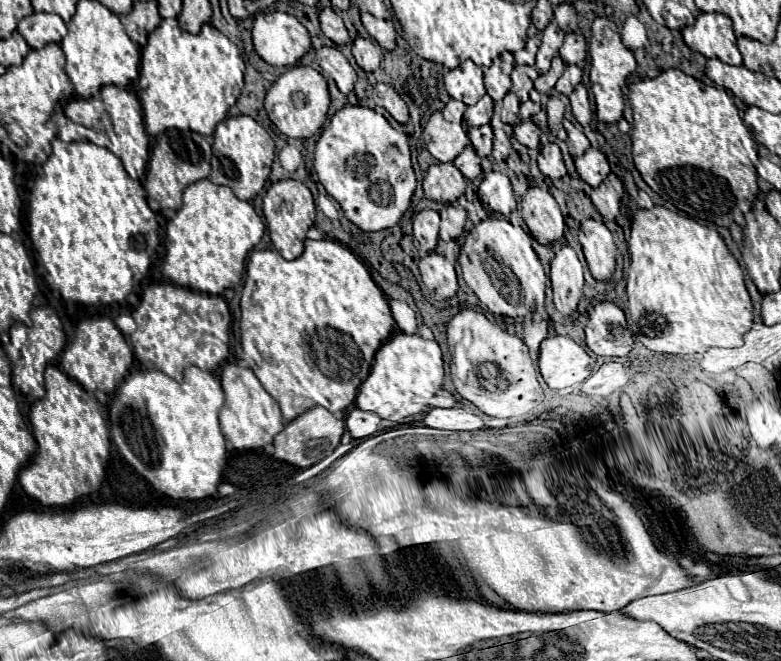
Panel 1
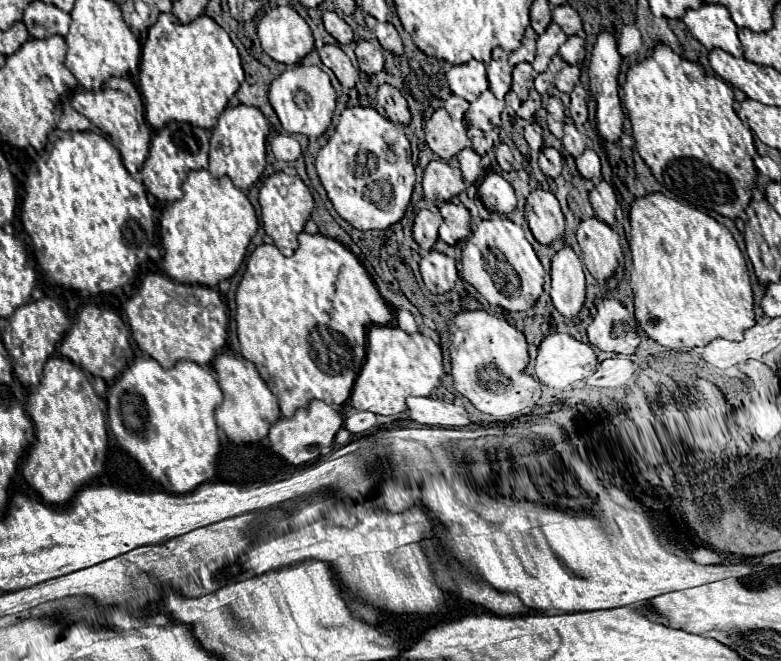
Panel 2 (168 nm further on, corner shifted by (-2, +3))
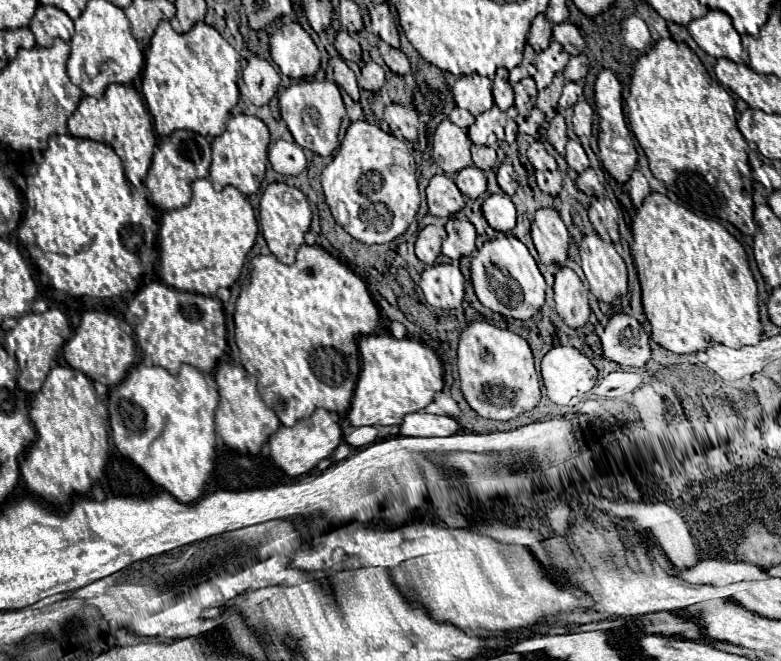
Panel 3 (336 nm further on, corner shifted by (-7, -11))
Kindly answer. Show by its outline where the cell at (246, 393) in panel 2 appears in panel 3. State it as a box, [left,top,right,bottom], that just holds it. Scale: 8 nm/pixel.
[214,362,280,454]

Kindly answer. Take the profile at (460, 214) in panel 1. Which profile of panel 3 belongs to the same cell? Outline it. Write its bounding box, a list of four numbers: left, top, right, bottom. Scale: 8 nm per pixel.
[442,212,476,260]

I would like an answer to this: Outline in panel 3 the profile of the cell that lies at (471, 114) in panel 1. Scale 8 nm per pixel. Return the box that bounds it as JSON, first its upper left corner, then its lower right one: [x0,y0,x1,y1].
[468,106,506,148]

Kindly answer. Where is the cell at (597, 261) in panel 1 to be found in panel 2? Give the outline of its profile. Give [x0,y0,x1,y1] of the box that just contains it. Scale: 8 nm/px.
[577,218,621,280]

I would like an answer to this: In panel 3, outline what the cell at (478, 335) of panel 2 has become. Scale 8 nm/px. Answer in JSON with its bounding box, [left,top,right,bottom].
[458,322,540,422]

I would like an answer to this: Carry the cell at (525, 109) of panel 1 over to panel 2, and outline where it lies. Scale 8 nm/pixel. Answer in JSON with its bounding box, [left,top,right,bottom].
[516,98,541,120]

